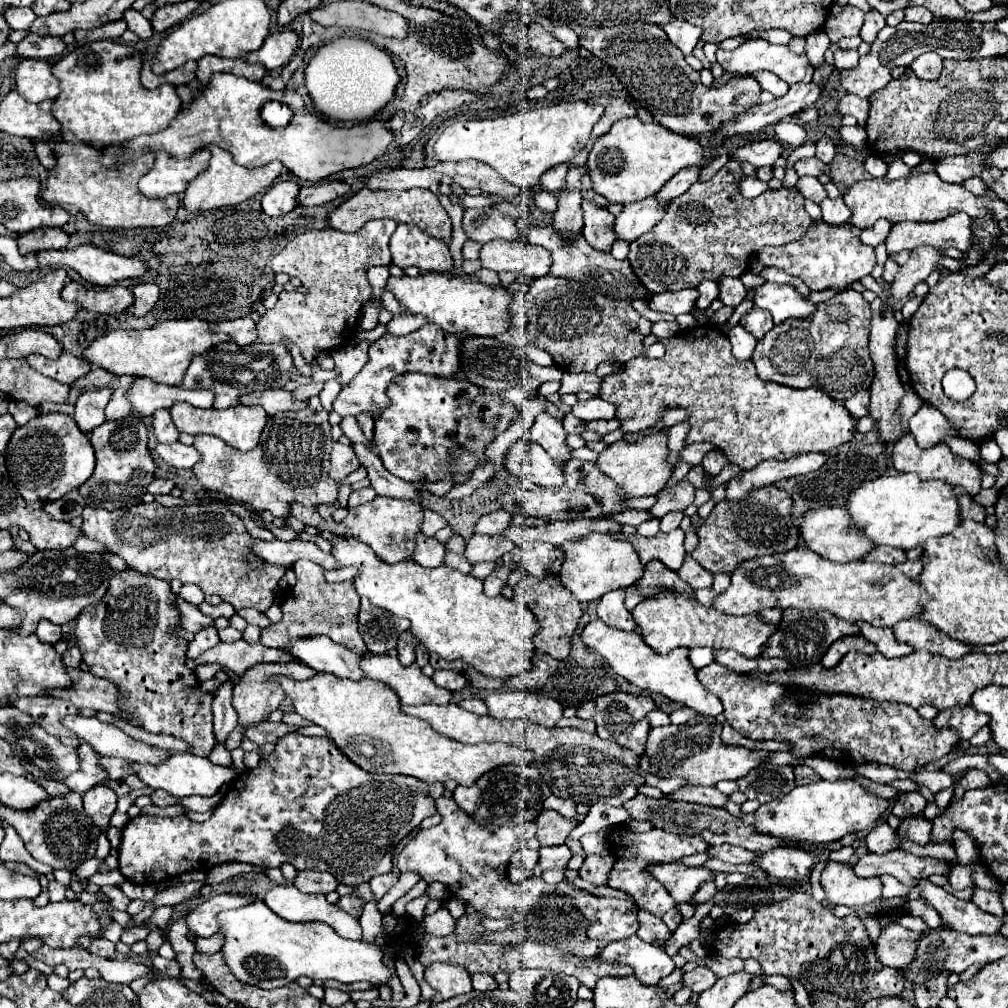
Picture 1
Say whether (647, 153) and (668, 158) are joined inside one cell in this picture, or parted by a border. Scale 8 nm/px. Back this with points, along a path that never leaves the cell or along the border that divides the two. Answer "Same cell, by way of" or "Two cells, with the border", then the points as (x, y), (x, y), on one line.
Same cell, by way of (665, 161)

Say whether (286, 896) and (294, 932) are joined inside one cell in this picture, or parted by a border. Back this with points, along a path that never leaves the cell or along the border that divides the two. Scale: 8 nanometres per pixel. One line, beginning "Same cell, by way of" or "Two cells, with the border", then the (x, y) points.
Two cells, with the border (263, 900), (269, 907), (269, 910), (274, 911), (276, 915), (279, 915), (286, 921), (294, 923), (327, 923), (338, 935), (346, 939), (361, 940)

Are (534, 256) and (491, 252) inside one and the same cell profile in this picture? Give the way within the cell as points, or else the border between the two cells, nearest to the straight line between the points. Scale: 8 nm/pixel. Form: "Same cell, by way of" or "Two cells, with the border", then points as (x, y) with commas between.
Same cell, by way of (513, 253)

